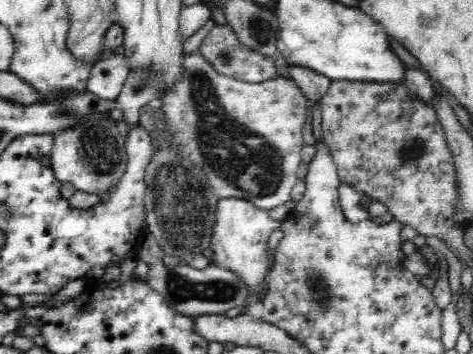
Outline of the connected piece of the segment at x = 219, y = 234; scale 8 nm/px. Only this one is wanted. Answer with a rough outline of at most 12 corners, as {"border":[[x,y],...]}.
{"border":[[244,199],[216,204],[211,266],[259,303],[270,272],[274,220]]}

